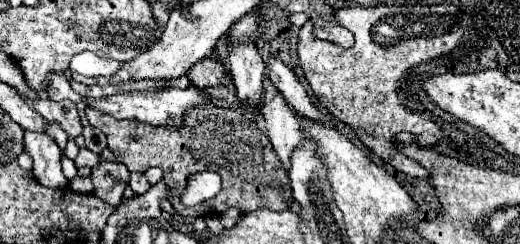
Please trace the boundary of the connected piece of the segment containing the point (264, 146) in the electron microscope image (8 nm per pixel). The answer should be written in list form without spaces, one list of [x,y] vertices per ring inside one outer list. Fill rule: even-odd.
[[[204,106],[204,110],[194,110],[184,118],[184,130],[160,130],[160,126],[144,126],[140,122],[124,122],[116,118],[108,118],[106,114],[100,114],[100,110],[86,108],[86,118],[92,126],[100,128],[106,138],[110,150],[116,154],[116,160],[126,164],[130,172],[146,172],[150,166],[158,166],[164,172],[164,180],[168,180],[168,186],[176,190],[172,194],[172,206],[176,208],[178,214],[186,218],[198,218],[198,216],[218,216],[226,212],[228,208],[238,208],[240,214],[248,214],[258,208],[268,208],[268,210],[286,210],[292,204],[292,188],[290,188],[290,178],[280,162],[280,158],[274,154],[272,144],[264,130],[254,122],[252,116],[240,110],[228,110],[220,106]],[[196,172],[216,172],[222,176],[222,190],[218,196],[214,196],[208,202],[202,202],[194,208],[188,208],[182,204],[182,194],[186,190],[188,178]]]

